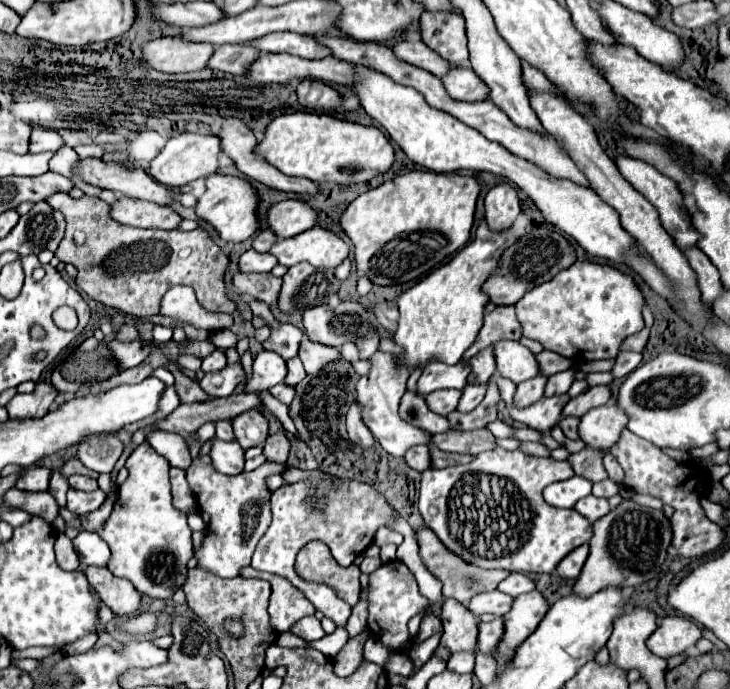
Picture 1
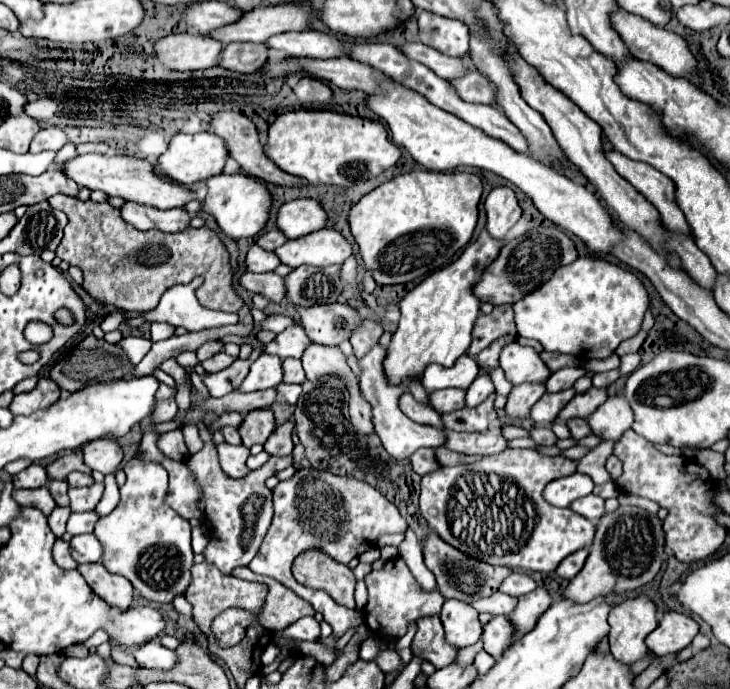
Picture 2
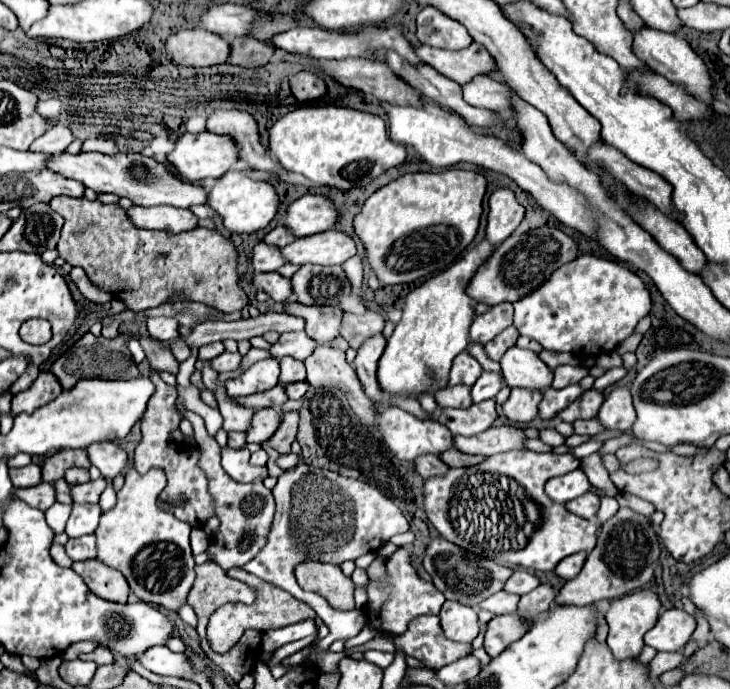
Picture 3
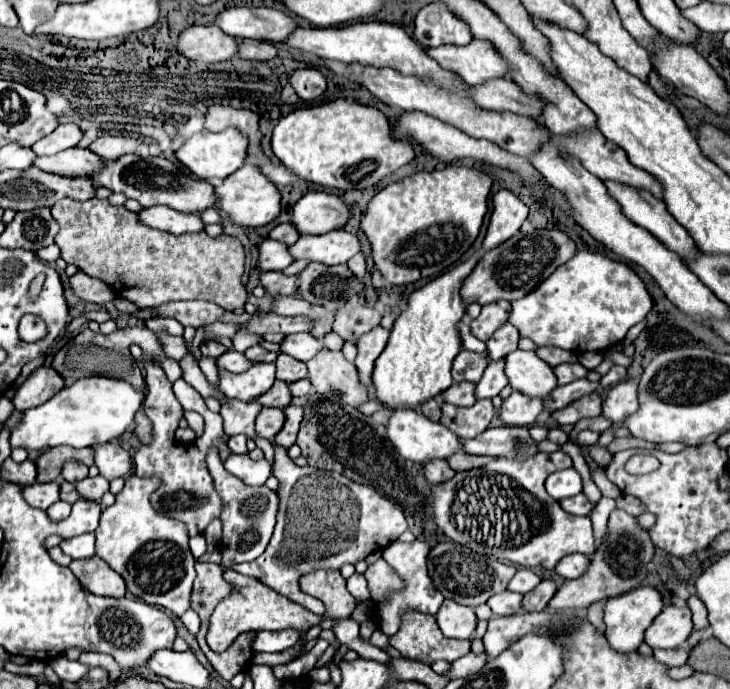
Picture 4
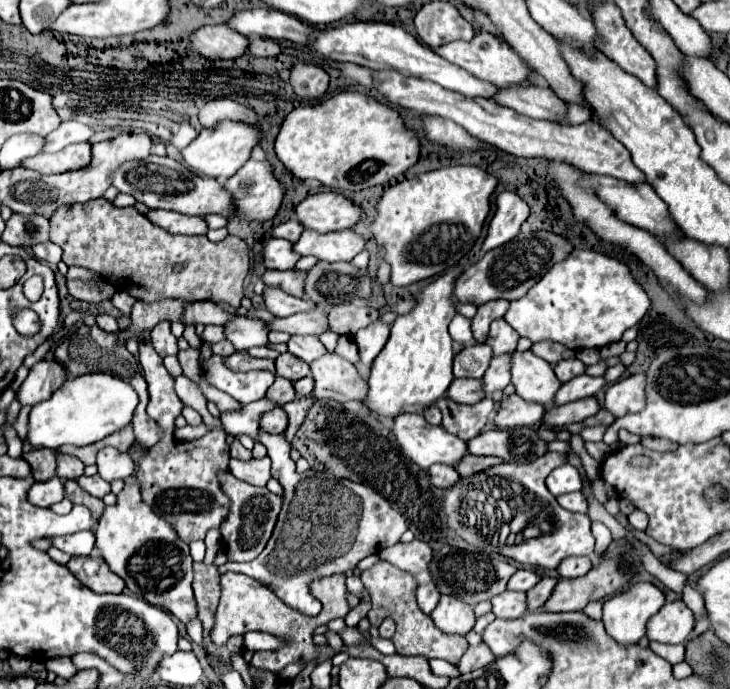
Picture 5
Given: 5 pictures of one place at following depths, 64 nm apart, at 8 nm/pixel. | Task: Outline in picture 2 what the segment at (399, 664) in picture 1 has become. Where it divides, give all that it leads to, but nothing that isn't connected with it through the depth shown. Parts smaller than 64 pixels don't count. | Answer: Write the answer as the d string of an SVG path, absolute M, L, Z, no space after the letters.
M378 654L376 658L374 658L374 662L378 664L378 668L382 670L382 672L392 672L392 670L396 670L398 666L400 666L400 658L398 658L398 654Z

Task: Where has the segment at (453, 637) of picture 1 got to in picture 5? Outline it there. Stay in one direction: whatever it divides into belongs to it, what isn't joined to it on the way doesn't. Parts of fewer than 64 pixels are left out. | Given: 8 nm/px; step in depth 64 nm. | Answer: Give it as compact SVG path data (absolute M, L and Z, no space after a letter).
M442 596L430 618L442 632L460 636L466 636L476 622L472 606L456 600L454 596Z

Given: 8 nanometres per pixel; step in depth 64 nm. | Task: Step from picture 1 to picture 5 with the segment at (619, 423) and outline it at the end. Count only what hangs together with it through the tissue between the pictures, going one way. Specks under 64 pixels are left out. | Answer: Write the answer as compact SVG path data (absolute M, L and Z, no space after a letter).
M642 372L610 384L604 396L604 408L612 412L616 418L626 416L628 412L640 412L646 400L644 380L646 380L646 374Z

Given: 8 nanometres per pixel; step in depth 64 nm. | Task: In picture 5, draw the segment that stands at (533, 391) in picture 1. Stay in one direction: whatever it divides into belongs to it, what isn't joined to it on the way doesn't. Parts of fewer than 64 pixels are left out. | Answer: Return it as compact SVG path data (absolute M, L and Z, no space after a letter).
M512 394L500 402L492 424L500 430L512 430L522 426L534 426L542 420L544 408L540 404L528 404L518 394Z

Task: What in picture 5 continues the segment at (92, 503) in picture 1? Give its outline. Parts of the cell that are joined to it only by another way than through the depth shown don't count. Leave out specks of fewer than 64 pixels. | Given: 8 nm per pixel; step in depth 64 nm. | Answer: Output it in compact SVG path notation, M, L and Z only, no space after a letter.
M98 474L96 476L80 476L78 484L92 496L96 498L104 498L110 492L110 484L106 480L102 480Z

